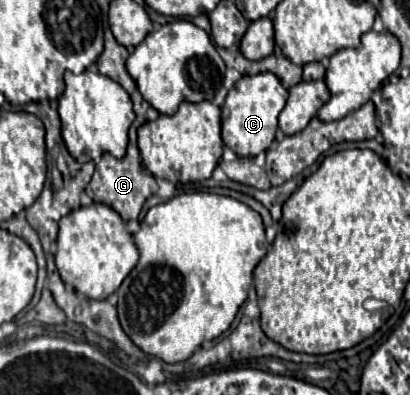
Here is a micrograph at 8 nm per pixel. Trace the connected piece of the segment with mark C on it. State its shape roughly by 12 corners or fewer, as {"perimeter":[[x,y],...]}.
{"perimeter":[[272,72],[242,76],[222,106],[222,140],[258,156],[288,92]]}

